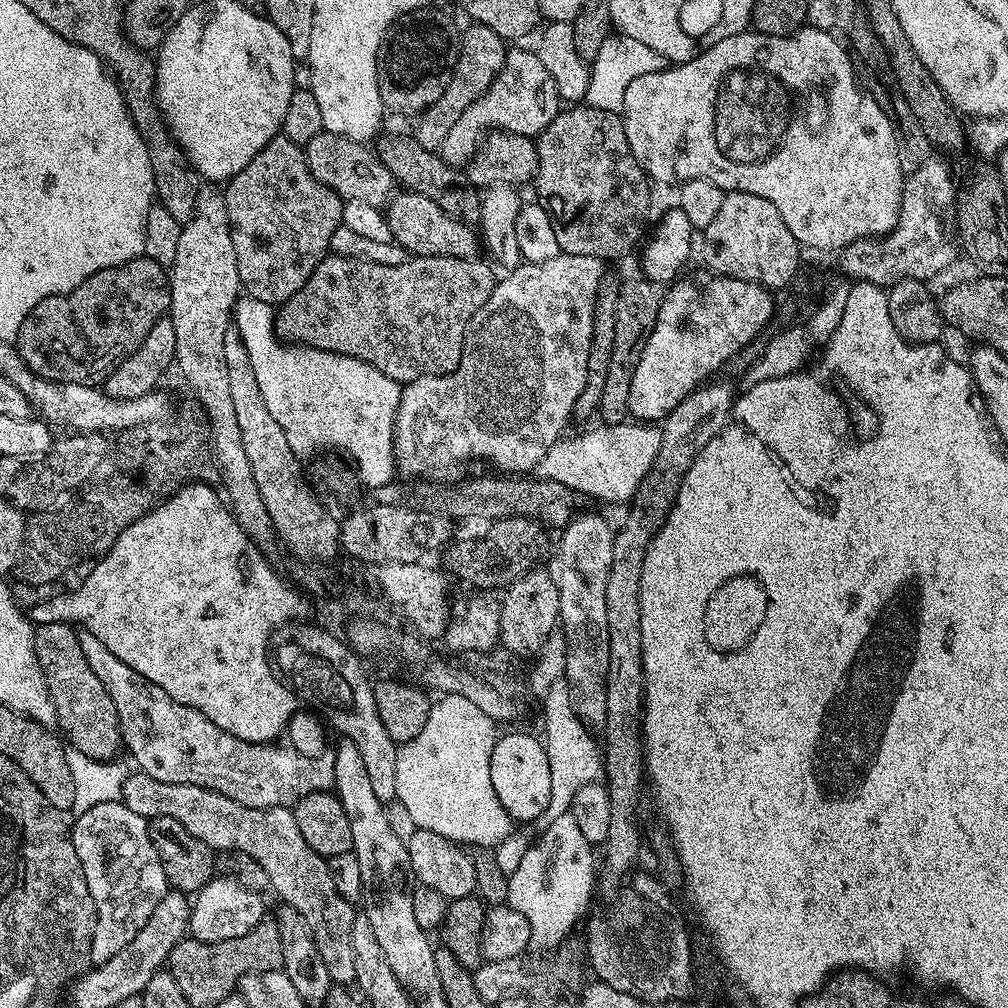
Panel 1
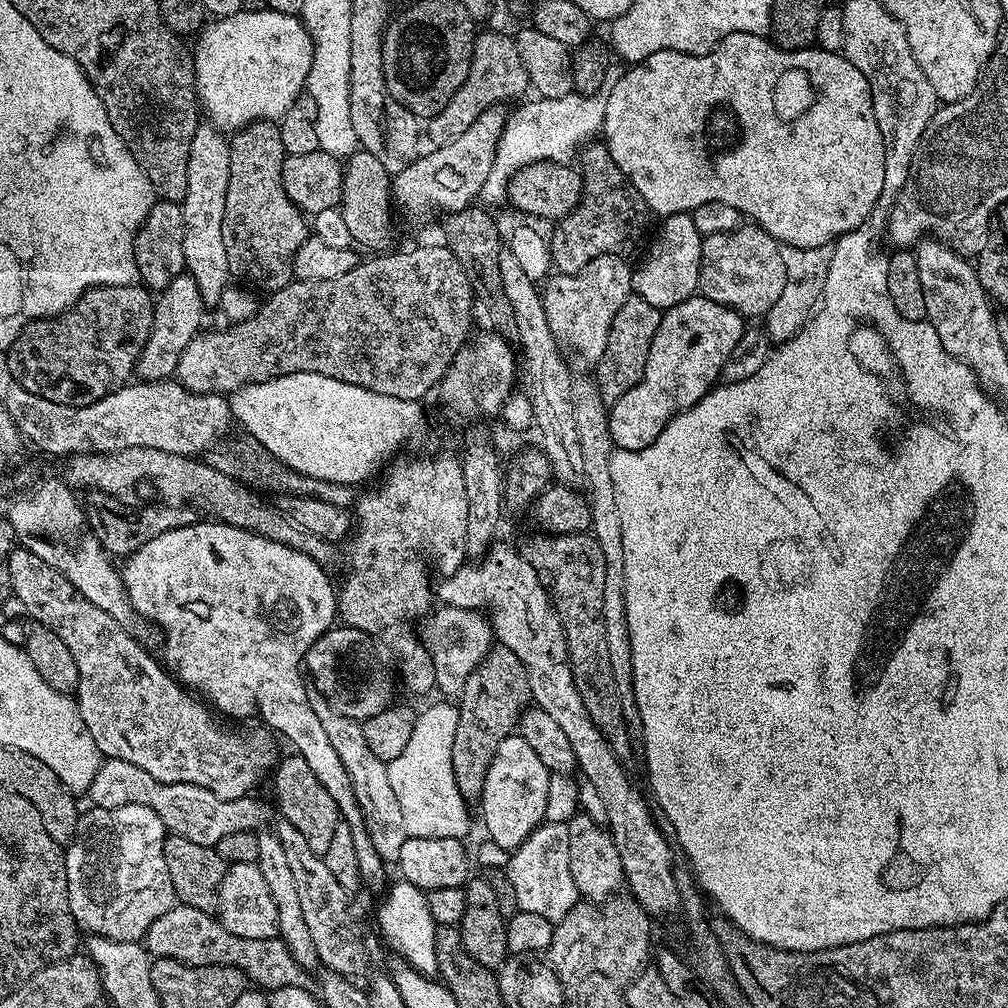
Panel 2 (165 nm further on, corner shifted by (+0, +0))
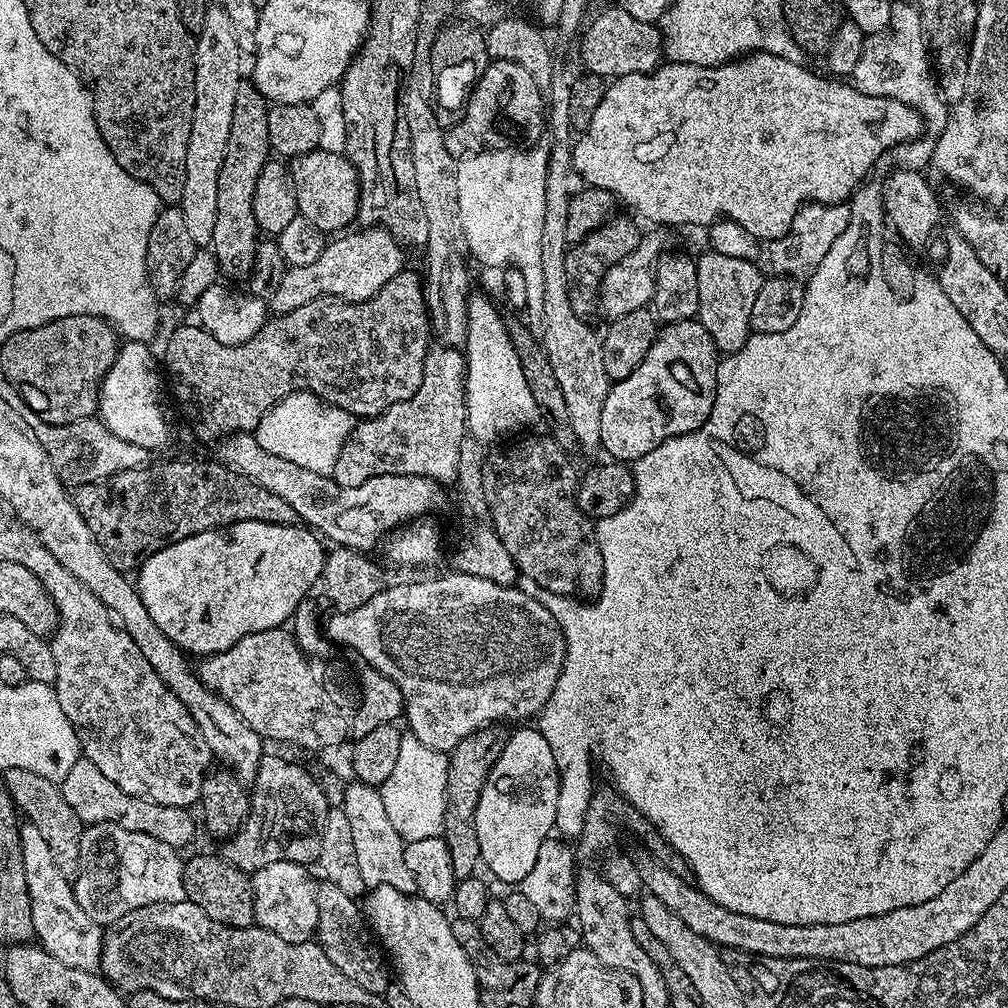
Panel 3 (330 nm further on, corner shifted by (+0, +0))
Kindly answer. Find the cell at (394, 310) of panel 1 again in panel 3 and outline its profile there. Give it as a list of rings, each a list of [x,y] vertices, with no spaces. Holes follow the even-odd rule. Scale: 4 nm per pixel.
[[[405,270],[399,272],[394,278],[390,278],[390,282],[386,282],[386,286],[382,286],[376,294],[357,304],[347,304],[345,300],[333,300],[330,296],[319,296],[316,300],[306,302],[306,306],[298,306],[298,310],[273,315],[266,320],[262,328],[249,341],[238,345],[224,345],[217,338],[214,338],[213,334],[210,334],[207,329],[201,327],[199,323],[184,324],[181,328],[176,328],[169,334],[168,341],[164,344],[164,356],[162,352],[162,368],[166,373],[167,383],[168,380],[172,383],[172,392],[176,395],[177,402],[180,403],[181,414],[192,423],[193,434],[200,440],[219,442],[225,436],[232,436],[235,432],[255,433],[266,413],[279,400],[286,398],[292,392],[313,392],[324,403],[338,406],[354,418],[367,418],[382,414],[390,406],[394,406],[398,402],[406,402],[406,398],[413,396],[418,390],[418,386],[422,386],[424,359],[433,336],[434,331],[429,321],[425,289],[422,287],[421,277],[419,275],[416,277],[411,270]]]

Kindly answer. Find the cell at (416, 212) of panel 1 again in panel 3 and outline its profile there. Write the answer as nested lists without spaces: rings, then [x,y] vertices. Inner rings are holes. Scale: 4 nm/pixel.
[[[317,150],[295,157],[290,164],[290,179],[292,193],[296,195],[297,213],[307,218],[320,232],[339,233],[351,225],[348,224],[351,220],[357,219],[360,211],[360,176],[356,165],[344,152]]]

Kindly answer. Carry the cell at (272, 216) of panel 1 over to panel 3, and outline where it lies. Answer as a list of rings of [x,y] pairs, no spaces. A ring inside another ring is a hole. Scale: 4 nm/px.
[[[251,82],[241,83],[238,95],[234,98],[234,118],[230,122],[230,138],[226,142],[226,158],[222,158],[222,170],[218,170],[218,215],[214,222],[214,234],[212,235],[212,243],[210,250],[216,256],[216,261],[220,267],[221,273],[226,277],[229,276],[229,281],[243,281],[245,278],[252,275],[252,267],[256,265],[256,250],[258,247],[258,229],[256,227],[256,219],[254,218],[254,186],[258,186],[258,174],[262,174],[262,166],[270,159],[270,149],[268,147],[268,110],[269,101],[264,99],[264,95]]]

